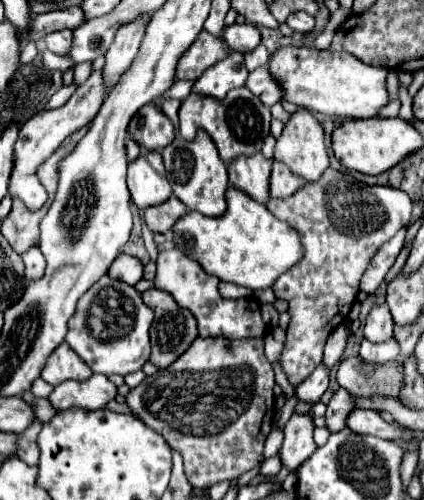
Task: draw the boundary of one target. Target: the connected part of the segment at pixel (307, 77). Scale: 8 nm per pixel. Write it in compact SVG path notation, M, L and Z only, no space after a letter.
M283 47L271 55L271 71L281 81L285 97L309 111L331 117L371 119L391 101L387 89L387 69L367 65L361 59L341 51L317 51L313 47Z

